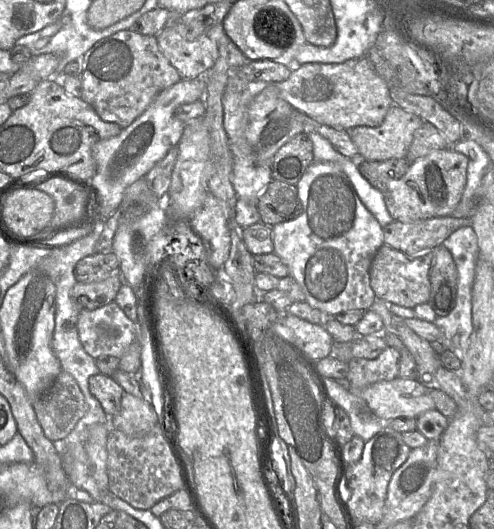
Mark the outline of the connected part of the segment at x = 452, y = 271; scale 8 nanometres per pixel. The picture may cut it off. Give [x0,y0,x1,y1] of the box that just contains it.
[428,245,458,317]

